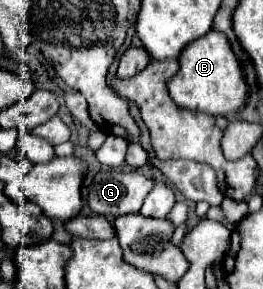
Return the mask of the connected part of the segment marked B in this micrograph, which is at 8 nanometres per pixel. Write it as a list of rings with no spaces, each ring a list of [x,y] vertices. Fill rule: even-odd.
[[[209,30],[203,40],[197,38],[191,46],[183,48],[183,54],[179,54],[179,70],[167,84],[167,90],[179,108],[211,116],[231,116],[247,102],[247,84],[241,66],[227,42],[227,36],[217,30]]]

